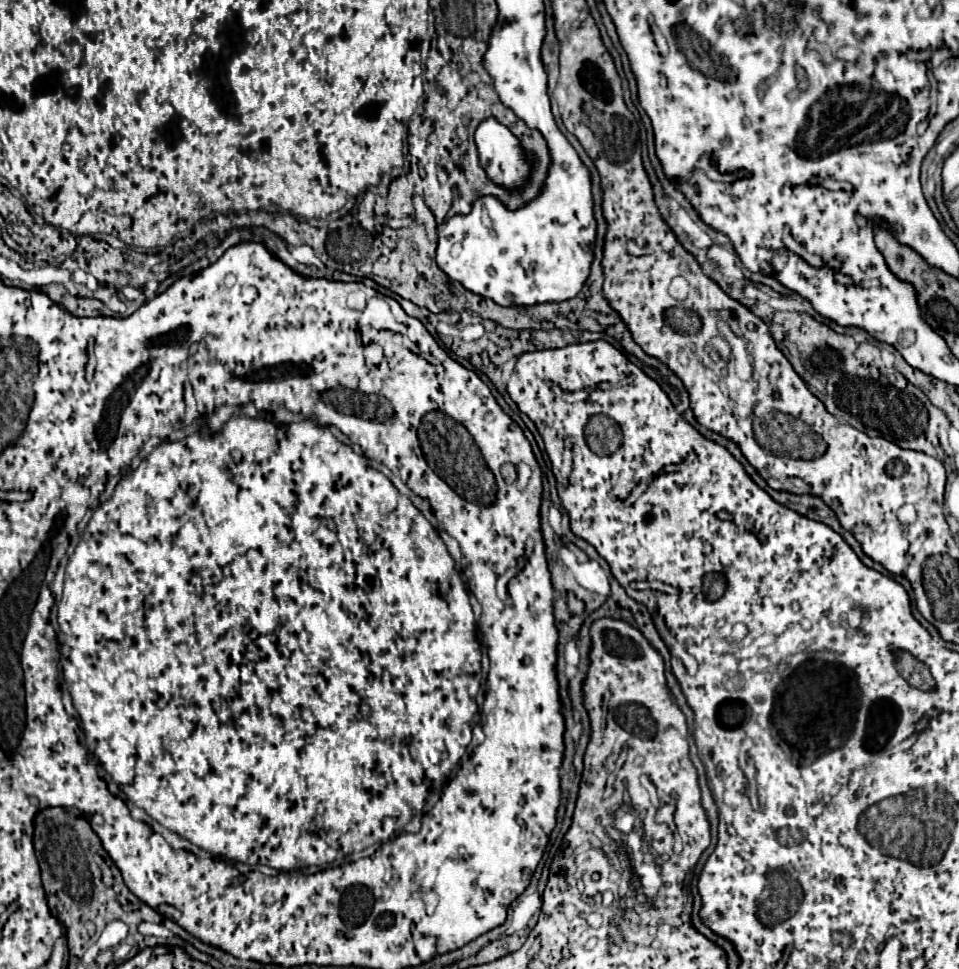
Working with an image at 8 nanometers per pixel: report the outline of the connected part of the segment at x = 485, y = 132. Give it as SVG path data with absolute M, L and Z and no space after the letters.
M496 119L482 121L476 129L476 145L480 163L494 183L506 189L526 183L530 161L508 127L500 125Z

